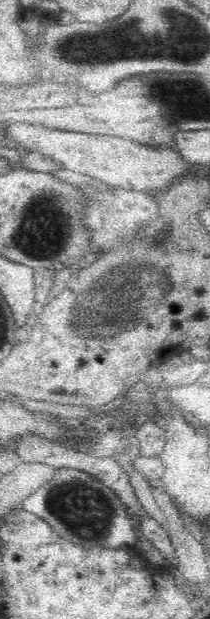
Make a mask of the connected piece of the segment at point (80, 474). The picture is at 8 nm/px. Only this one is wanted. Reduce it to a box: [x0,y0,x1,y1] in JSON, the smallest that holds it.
[19,468,145,549]

